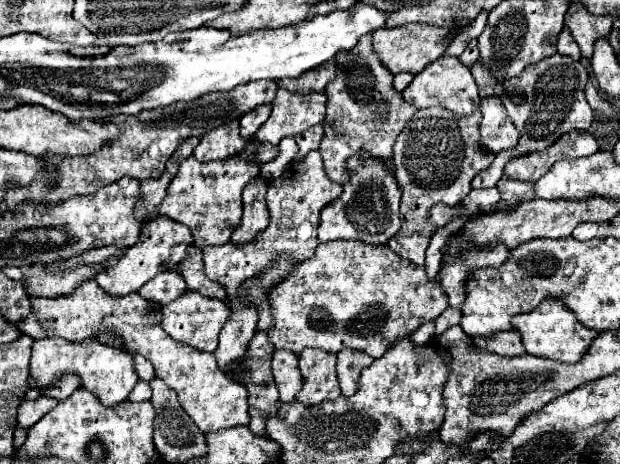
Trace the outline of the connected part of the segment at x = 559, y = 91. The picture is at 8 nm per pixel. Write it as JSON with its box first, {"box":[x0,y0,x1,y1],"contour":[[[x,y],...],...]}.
{"box":[472,53,594,189],"contour":[[[560,53],[546,57],[544,61],[540,61],[536,65],[528,65],[528,69],[524,69],[524,73],[520,77],[508,79],[502,85],[500,97],[504,101],[508,117],[520,131],[520,141],[514,149],[502,151],[488,169],[480,171],[472,179],[472,189],[494,187],[500,181],[500,177],[504,175],[502,173],[504,165],[512,159],[512,153],[526,155],[532,151],[544,151],[564,133],[570,133],[574,129],[586,131],[594,121],[594,111],[584,97],[586,81],[588,81],[586,65],[582,61],[572,61],[572,57],[566,57]]]}

